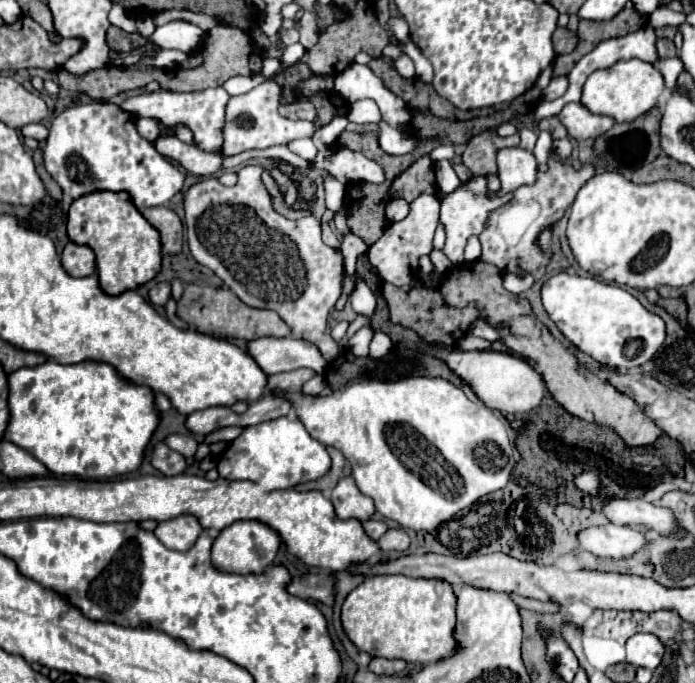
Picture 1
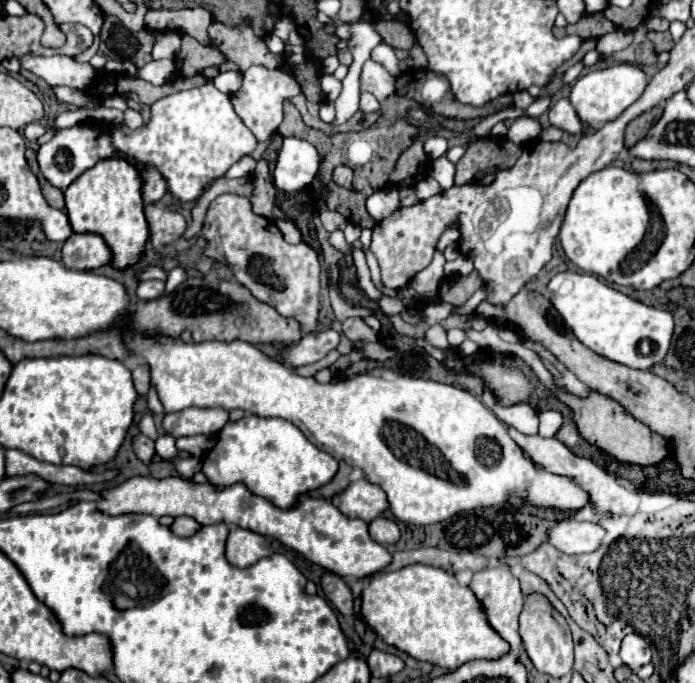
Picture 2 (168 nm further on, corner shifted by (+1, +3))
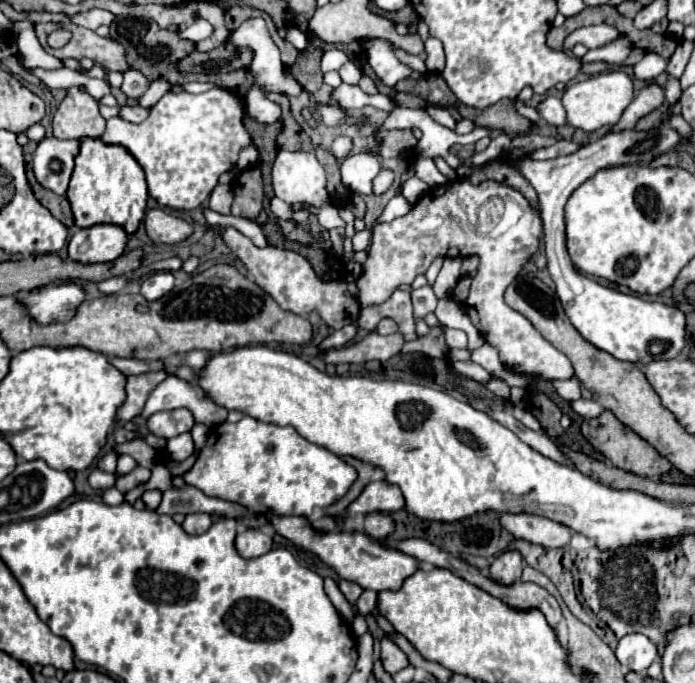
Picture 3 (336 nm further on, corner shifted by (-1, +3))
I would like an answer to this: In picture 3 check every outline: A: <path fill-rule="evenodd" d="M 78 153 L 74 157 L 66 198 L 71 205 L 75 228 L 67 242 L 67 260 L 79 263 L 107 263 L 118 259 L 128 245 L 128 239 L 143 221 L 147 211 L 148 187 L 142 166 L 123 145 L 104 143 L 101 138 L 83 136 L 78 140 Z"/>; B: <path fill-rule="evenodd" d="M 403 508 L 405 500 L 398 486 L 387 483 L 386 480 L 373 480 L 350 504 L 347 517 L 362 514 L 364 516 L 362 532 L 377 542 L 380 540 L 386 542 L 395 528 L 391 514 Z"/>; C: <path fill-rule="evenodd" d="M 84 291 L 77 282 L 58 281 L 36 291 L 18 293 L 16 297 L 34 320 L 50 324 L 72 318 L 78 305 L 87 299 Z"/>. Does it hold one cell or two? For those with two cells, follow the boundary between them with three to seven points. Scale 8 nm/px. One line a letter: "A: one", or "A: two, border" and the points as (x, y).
A: two, border (76, 227), (111, 222), (113, 224), (120, 224), (131, 235)
B: two, border (390, 514), (386, 511), (374, 510), (364, 517)
C: one

